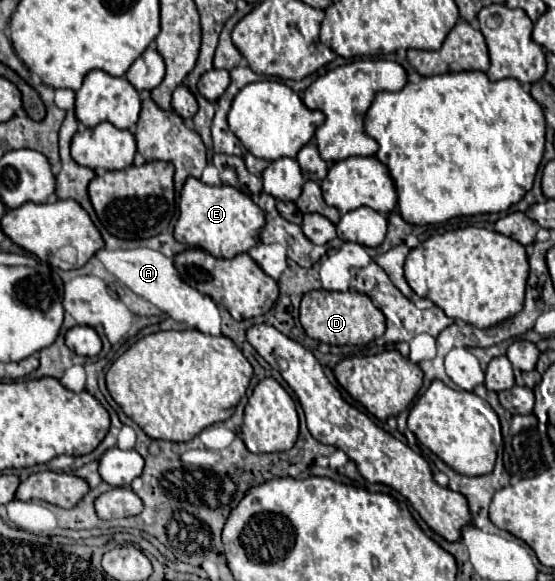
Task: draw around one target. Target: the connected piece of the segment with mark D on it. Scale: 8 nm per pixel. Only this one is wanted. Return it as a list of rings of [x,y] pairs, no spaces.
[[[311,290],[301,300],[301,324],[317,342],[325,344],[355,344],[363,346],[385,332],[385,316],[383,312],[367,298],[367,294],[359,294],[355,290],[347,292],[329,292],[329,290]]]

